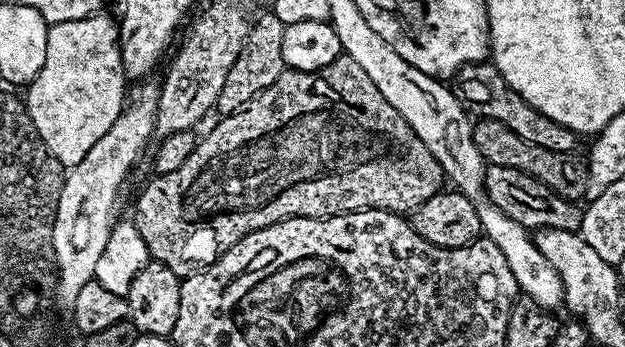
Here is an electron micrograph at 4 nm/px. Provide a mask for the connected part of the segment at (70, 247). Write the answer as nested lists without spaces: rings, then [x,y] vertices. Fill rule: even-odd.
[[[145,84],[137,92],[137,97],[130,99],[121,110],[121,116],[115,118],[115,126],[87,150],[87,155],[83,157],[83,162],[72,165],[66,171],[63,190],[59,194],[59,206],[55,214],[55,226],[53,227],[53,258],[55,261],[55,275],[57,277],[57,286],[55,289],[55,300],[65,307],[65,310],[71,310],[75,306],[75,298],[87,282],[94,280],[96,266],[99,256],[103,254],[104,247],[107,246],[107,240],[111,237],[115,225],[117,212],[117,195],[121,192],[121,187],[125,184],[125,179],[129,176],[129,171],[137,164],[137,159],[141,156],[141,151],[145,148],[145,143],[149,139],[154,139],[155,118],[157,117],[157,94],[158,85]]]

